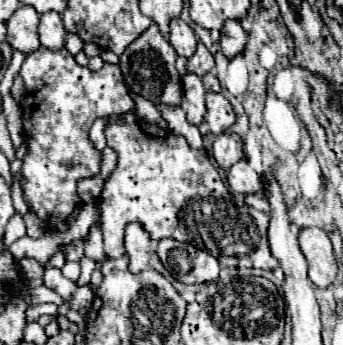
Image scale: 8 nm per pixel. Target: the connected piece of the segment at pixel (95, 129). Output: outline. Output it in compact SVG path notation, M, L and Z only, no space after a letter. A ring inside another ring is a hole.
M97 118L89 130L89 138L94 147L102 151L106 147L105 127L107 120L105 118Z

